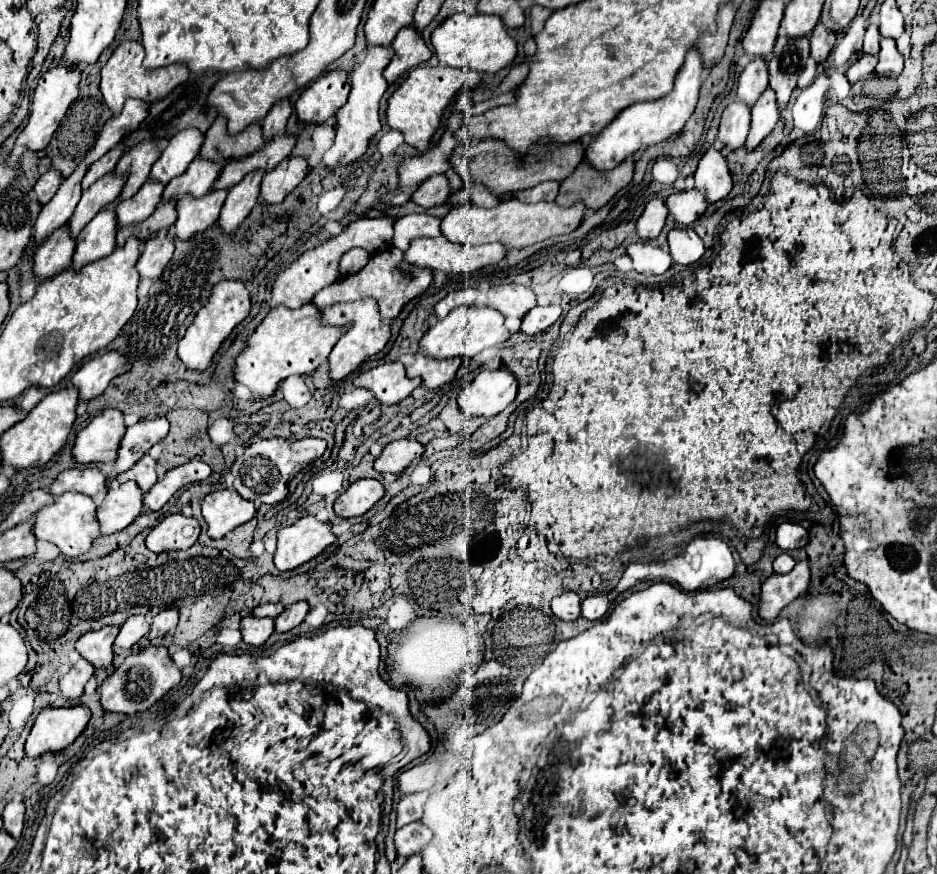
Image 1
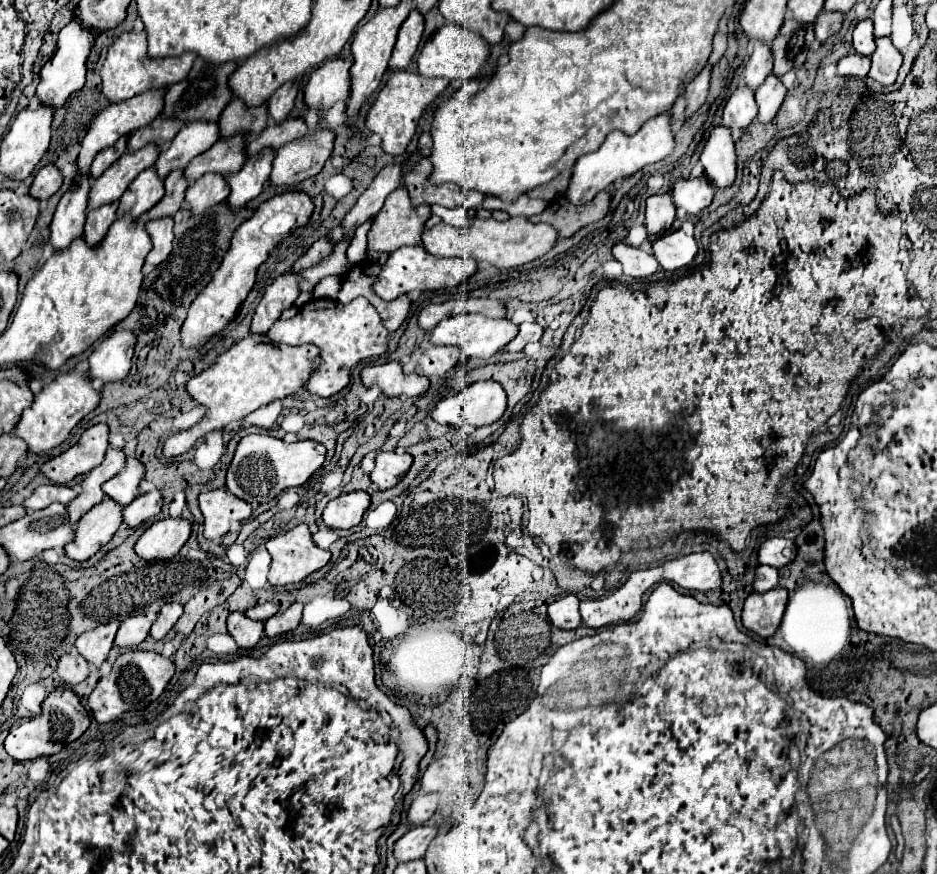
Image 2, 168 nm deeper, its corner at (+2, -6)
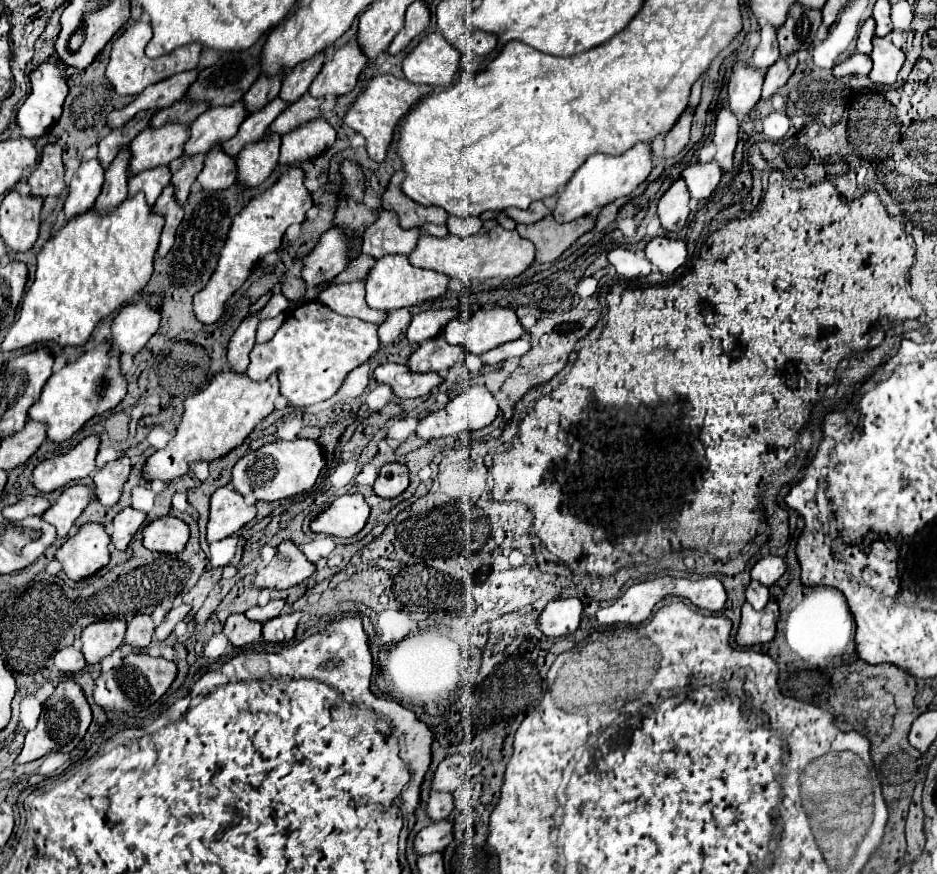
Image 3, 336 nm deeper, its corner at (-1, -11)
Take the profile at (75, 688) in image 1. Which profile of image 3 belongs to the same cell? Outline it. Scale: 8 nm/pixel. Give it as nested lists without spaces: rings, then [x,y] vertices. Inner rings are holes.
[[[69,646],[69,648],[59,650],[55,654],[55,666],[61,672],[65,672],[65,674],[75,674],[75,672],[79,672],[79,670],[85,668],[85,658],[83,658],[83,654],[77,648]]]

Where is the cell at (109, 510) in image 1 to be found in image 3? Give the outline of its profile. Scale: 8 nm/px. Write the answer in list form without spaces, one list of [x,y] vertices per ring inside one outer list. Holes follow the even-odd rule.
[[[83,524],[57,552],[55,558],[63,564],[63,572],[71,580],[81,580],[109,562],[109,534],[103,524]]]

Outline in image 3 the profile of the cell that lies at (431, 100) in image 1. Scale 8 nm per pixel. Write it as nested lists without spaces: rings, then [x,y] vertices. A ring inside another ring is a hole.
[[[381,74],[375,76],[369,86],[365,88],[363,94],[357,96],[355,104],[347,110],[345,114],[345,124],[351,126],[355,132],[363,134],[367,138],[367,152],[375,162],[383,162],[387,158],[387,150],[391,146],[393,134],[395,134],[395,126],[399,124],[399,120],[411,110],[411,106],[415,102],[419,102],[421,98],[425,98],[427,94],[431,94],[433,88],[425,86],[425,84],[413,84],[409,80],[399,80],[391,74]]]

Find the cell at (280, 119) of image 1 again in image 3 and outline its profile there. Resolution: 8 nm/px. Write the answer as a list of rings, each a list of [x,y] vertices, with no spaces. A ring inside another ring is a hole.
[[[323,54],[313,56],[311,60],[305,60],[303,64],[295,66],[285,78],[283,78],[283,86],[279,92],[279,98],[287,104],[297,102],[297,98],[301,98],[301,94],[305,94],[309,90],[309,84],[313,82],[313,78],[319,74],[323,66]]]

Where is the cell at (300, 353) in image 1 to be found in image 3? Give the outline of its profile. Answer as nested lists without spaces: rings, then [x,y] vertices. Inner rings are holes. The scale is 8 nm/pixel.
[[[219,372],[213,376],[207,388],[189,396],[185,400],[185,414],[177,426],[175,438],[151,458],[143,466],[145,480],[173,480],[177,476],[187,474],[187,464],[197,460],[215,460],[231,452],[239,446],[253,428],[269,416],[275,408],[275,400],[281,396],[279,392],[279,378],[269,376],[269,380],[255,382],[245,376],[245,372]]]

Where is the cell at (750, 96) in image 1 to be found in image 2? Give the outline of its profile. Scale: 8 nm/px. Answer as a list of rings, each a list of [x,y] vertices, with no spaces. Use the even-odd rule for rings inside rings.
[[[758,41],[754,45],[754,53],[750,55],[750,59],[746,61],[744,67],[744,81],[748,87],[758,89],[766,75],[772,73],[772,53],[770,53],[770,45],[764,41]]]

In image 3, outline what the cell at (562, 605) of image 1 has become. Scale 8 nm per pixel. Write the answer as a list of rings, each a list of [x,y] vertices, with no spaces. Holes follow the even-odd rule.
[[[579,598],[555,600],[545,606],[537,622],[545,636],[559,638],[559,636],[573,634],[579,628],[581,612],[583,612],[583,604]]]

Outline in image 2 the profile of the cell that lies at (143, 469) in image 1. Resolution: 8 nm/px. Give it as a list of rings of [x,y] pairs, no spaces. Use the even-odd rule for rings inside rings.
[[[126,457],[126,465],[124,469],[114,475],[110,481],[106,481],[102,485],[102,491],[116,503],[120,505],[128,505],[136,493],[138,493],[138,483],[144,477],[144,465],[136,459],[136,457]]]

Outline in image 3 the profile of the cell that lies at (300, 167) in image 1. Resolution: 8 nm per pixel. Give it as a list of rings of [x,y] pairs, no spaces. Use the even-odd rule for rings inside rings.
[[[315,118],[313,122],[285,134],[281,138],[281,158],[283,166],[297,162],[313,162],[335,142],[335,130],[323,120]]]

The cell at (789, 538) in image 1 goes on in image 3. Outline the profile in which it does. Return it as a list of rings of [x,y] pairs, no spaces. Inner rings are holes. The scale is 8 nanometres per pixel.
[[[769,554],[769,556],[761,558],[761,560],[753,566],[751,578],[753,578],[753,580],[759,580],[759,582],[765,584],[765,586],[771,586],[773,582],[777,582],[777,580],[783,576],[785,570],[787,570],[785,560],[783,560],[781,556]]]

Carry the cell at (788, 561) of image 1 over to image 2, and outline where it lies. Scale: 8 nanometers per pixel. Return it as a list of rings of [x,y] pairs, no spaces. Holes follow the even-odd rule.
[[[758,565],[756,567],[756,577],[754,577],[754,593],[766,593],[770,589],[774,589],[778,585],[778,569],[774,567],[766,567],[766,565]]]

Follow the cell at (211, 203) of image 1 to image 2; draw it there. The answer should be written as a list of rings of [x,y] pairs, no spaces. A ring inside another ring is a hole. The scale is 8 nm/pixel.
[[[208,173],[196,179],[192,187],[188,187],[186,201],[196,215],[202,215],[202,211],[210,209],[214,203],[222,203],[228,197],[228,193],[230,187],[226,179],[220,173]]]

